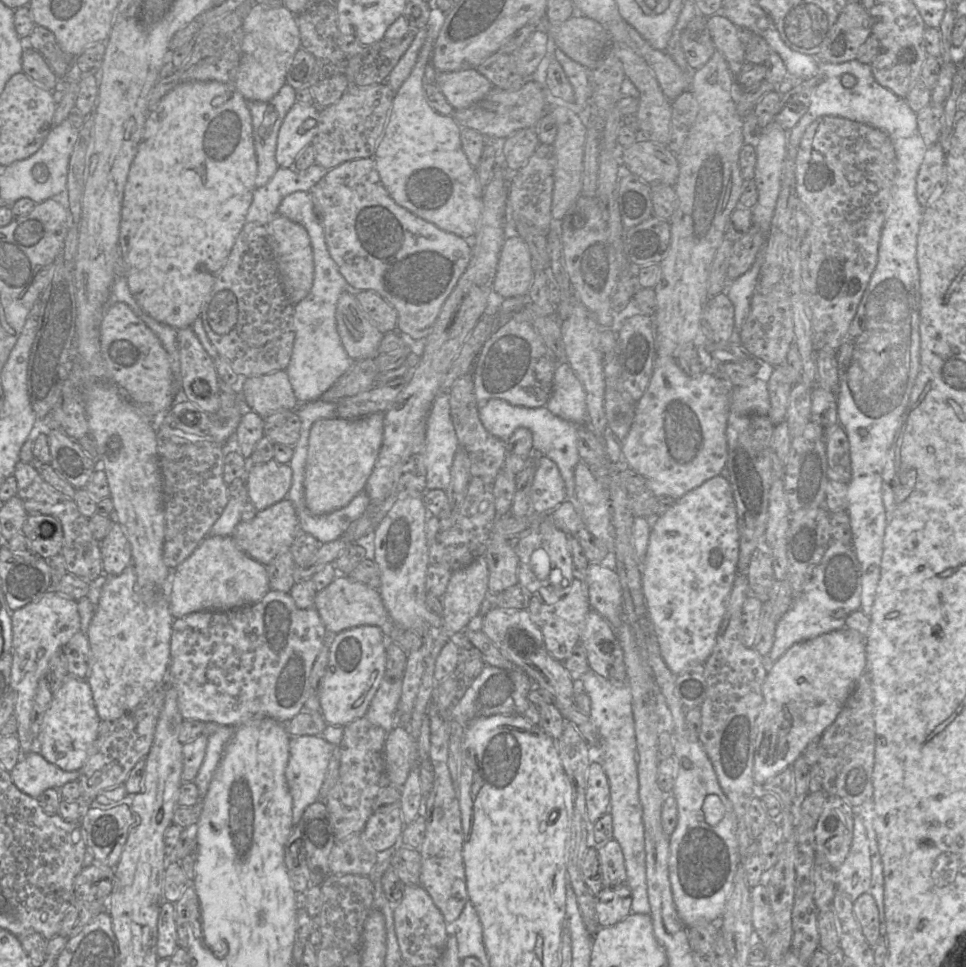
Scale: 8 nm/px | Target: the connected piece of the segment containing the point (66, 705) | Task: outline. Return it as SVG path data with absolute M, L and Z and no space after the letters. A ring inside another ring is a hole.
M68 675L60 689L53 694L51 706L43 717L37 736L37 747L33 750L64 771L79 771L90 756L100 721L92 690L86 679Z

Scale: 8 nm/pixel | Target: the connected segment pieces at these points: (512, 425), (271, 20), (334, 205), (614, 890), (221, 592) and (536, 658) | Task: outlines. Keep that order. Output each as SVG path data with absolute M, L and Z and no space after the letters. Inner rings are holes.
M498 398L489 399L487 402L480 404L478 412L485 430L503 442L507 442L517 428L528 429L532 434L533 452L537 455L546 456L557 465L565 483L566 499L570 502L576 502L574 470L581 461L577 447L578 425L552 414L546 406L526 408L511 405Z
M253 4L243 19L243 40L236 90L246 101L267 102L286 84L289 65L301 48L296 16L284 6L269 7Z
M373 157L347 161L328 170L324 177L312 187L309 193L315 213L323 225L328 252L336 263L339 272L346 280L349 290L354 292L371 290L376 292L396 309L398 313L397 329L399 333L407 334L413 339L425 339L429 335L445 300L451 294L459 278L465 272L469 264L472 252L472 241L470 239L463 239L455 234L445 232L396 204L381 182Z
M626 882L604 887L596 895L595 911L600 927L614 926L631 914L632 896Z
M207 535L194 552L174 569L168 587L168 598L171 614L174 619L178 619L193 612L228 611L251 606L270 590L266 567L243 552L232 536Z
M492 607L482 619L482 632L518 670L530 678L534 686L551 694L553 705L570 707L574 704L574 681L563 664L547 651L543 634L527 610Z

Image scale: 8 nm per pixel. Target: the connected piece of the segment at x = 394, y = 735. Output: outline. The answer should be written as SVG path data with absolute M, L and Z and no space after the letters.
M404 727L394 728L387 734L384 746L384 757L387 777L393 785L403 786L411 768L418 767L419 771L417 742L413 740Z

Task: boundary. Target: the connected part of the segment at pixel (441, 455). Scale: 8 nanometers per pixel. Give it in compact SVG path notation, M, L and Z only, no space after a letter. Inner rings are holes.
M440 391L427 416L424 464L426 487L446 490L451 481L451 467L460 447L451 418L449 391Z

